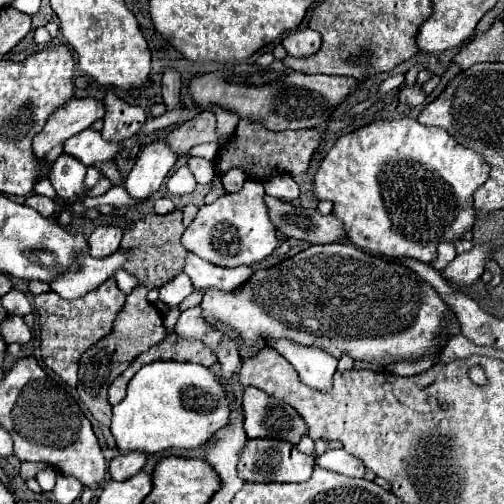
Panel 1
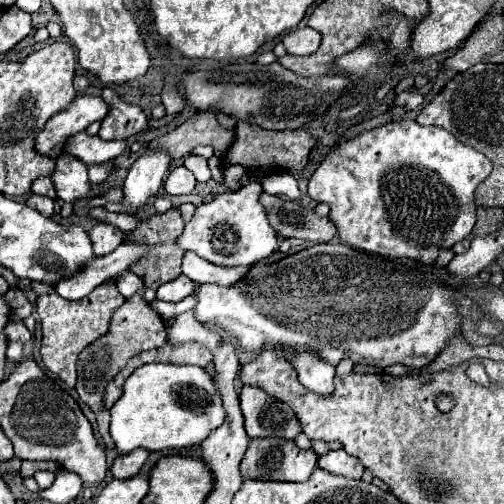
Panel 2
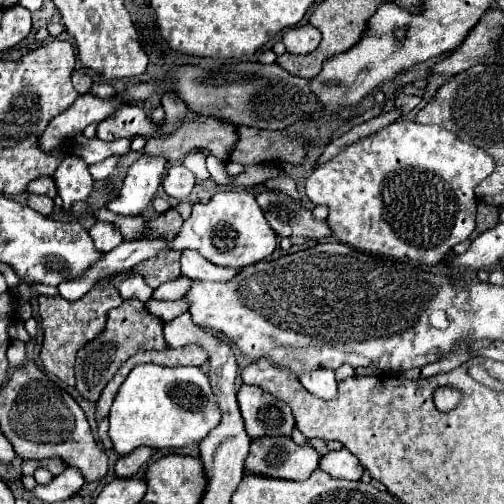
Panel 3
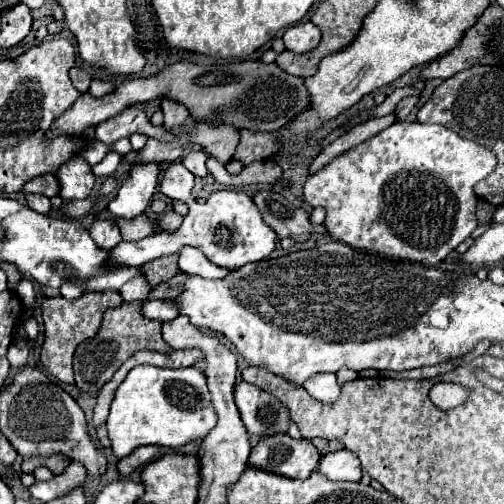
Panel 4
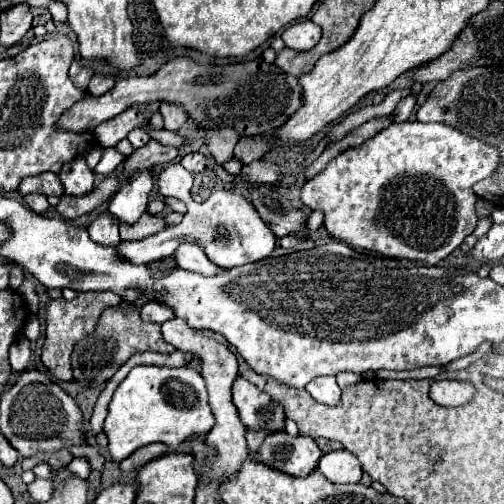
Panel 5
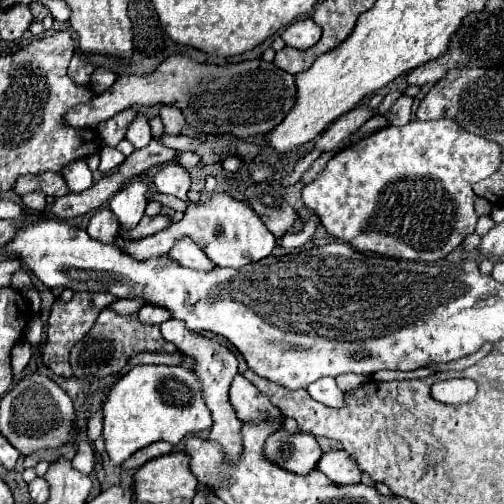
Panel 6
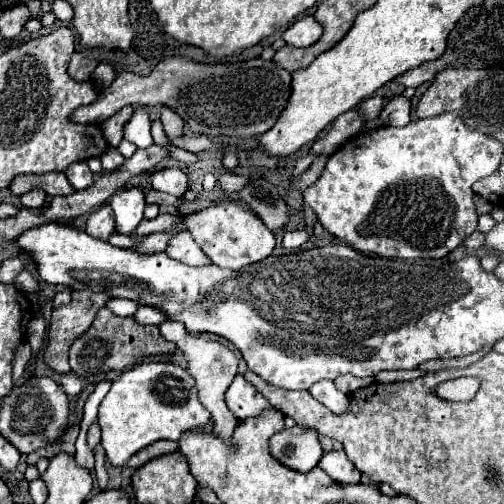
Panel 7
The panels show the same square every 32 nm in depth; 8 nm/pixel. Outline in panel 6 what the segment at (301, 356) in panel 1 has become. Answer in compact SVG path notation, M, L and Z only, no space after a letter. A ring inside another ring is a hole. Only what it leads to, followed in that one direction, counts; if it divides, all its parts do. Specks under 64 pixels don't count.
M322 378L322 380L312 382L308 386L308 392L310 392L312 398L316 398L322 404L326 404L328 408L342 408L344 406L344 394L336 386L334 378Z

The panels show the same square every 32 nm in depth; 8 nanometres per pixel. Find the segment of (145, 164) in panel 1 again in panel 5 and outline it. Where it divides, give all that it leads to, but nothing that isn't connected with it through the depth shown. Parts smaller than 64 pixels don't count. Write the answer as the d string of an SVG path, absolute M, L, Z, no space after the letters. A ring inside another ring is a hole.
M150 170L136 172L128 186L122 186L110 200L108 210L124 224L136 224L138 218L146 212L148 194L154 188L154 178Z

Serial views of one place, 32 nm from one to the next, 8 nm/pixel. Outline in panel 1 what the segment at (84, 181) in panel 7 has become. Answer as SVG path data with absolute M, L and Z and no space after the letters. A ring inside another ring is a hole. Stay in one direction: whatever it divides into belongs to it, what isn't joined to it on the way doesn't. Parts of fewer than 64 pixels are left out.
M62 154L52 164L52 172L50 172L48 178L50 178L56 194L62 200L72 200L72 198L84 196L88 191L84 186L86 171L86 166L80 160L76 160L74 156Z

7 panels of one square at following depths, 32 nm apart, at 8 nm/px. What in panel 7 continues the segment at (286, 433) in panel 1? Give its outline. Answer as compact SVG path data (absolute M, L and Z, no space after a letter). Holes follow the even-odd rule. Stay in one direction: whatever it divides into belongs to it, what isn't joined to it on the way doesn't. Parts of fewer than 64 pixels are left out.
M240 374L234 376L234 382L230 384L230 388L226 392L226 404L228 404L230 412L240 420L258 416L264 408L270 408L268 400L264 396L260 396L256 392L256 388L250 382L246 382L244 376L240 376Z

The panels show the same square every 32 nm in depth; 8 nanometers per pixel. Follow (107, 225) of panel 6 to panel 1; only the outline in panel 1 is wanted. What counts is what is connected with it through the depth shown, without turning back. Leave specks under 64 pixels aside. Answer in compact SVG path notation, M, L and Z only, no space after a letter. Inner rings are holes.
M98 226L90 234L88 242L90 242L90 252L94 258L110 256L112 252L118 250L122 242L122 230L118 226Z

